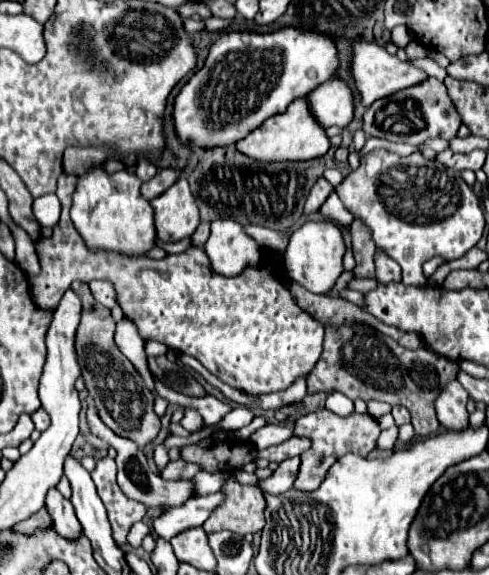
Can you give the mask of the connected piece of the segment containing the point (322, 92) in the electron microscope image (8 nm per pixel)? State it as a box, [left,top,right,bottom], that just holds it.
[309,79,355,127]

